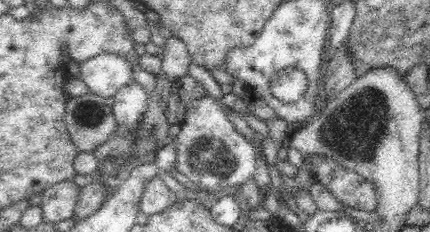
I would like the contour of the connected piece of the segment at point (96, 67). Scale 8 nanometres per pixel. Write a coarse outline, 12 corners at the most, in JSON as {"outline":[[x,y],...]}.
{"outline":[[117,53],[80,62],[75,71],[100,97],[113,97],[133,75]]}

